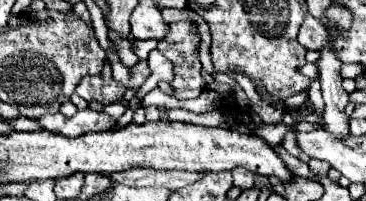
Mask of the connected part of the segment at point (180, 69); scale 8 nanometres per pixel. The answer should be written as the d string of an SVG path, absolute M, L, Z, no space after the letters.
M191 20L169 26L169 34L161 40L161 52L173 62L173 80L169 82L173 96L179 100L197 98L205 90L199 62L199 34Z

